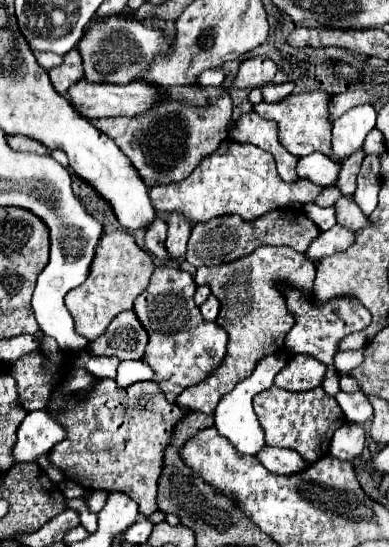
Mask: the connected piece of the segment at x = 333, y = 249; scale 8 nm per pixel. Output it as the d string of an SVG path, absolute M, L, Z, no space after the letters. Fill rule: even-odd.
M335 224L331 230L321 232L315 238L315 242L311 242L305 256L309 260L321 260L325 256L347 250L349 246L353 246L353 242L355 242L355 230L349 230L349 228L341 226L341 224Z

